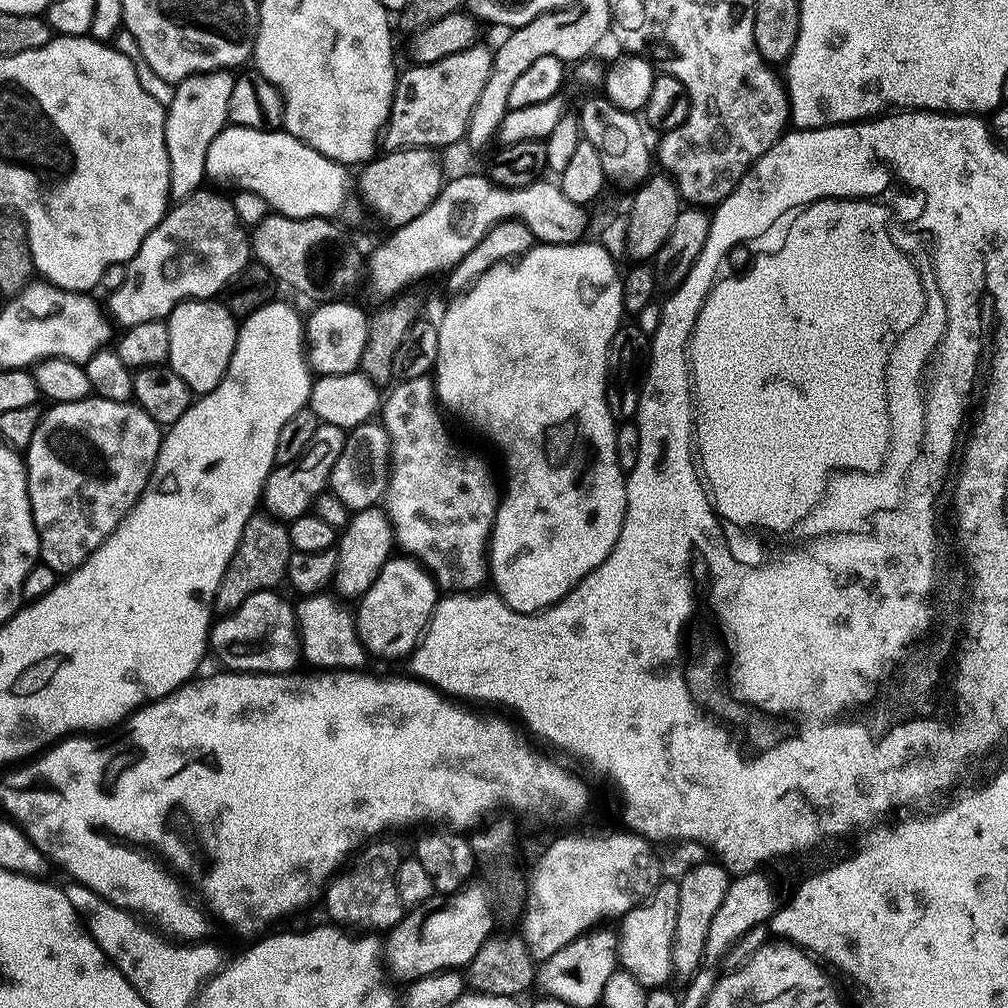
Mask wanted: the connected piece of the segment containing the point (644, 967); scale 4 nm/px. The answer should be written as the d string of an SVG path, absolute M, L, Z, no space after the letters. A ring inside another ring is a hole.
M673 882L661 883L655 896L647 904L635 908L629 916L623 917L624 930L619 931L620 963L619 967L629 972L642 986L649 990L660 990L674 980L676 966L674 962L674 942L678 930L678 906L680 905L680 886Z

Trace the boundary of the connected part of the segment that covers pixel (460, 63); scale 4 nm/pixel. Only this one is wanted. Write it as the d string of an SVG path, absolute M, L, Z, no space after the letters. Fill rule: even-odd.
M473 46L430 65L412 66L405 76L403 73L396 82L388 127L428 128L428 120L424 120L424 124L416 124L416 116L440 112L440 120L432 120L432 128L468 128L478 106L478 98L482 98L482 90L486 90L486 82L490 82L492 73L493 49L480 47ZM444 116L448 116L448 120L444 120Z

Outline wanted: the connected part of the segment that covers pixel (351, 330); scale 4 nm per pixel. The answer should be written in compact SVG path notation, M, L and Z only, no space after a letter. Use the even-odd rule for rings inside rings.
M324 302L320 309L306 320L306 355L309 365L317 377L349 376L352 372L360 372L362 354L366 354L366 342L370 338L369 313L363 312L352 302Z

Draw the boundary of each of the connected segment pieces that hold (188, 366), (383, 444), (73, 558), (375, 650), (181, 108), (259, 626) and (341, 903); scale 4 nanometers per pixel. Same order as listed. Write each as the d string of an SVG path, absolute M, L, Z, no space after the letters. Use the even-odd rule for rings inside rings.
M190 300L182 303L166 321L170 330L168 364L192 388L193 393L207 394L222 382L236 349L238 320L223 303Z
M369 422L351 429L342 450L342 458L332 471L331 491L352 514L377 507L388 493L388 478L392 462L392 443L383 423Z
M89 398L82 402L52 404L49 409L49 412L41 415L26 450L28 493L40 535L40 560L56 572L71 574L79 570L115 534L116 527L128 516L129 506L134 506L144 497L146 478L156 470L165 429L135 402L119 404ZM87 480L92 484L101 484L108 492L116 488L116 492L110 493L101 504L95 504L88 500L88 488L84 485Z
M392 558L388 561L380 580L363 596L365 608L358 612L364 651L373 657L385 656L388 660L396 655L408 658L415 653L417 645L427 633L424 631L429 631L438 601L438 585L424 568L416 562L400 565L397 560Z
M231 71L208 72L204 76L192 76L184 80L176 88L176 97L166 108L168 125L166 126L166 150L170 154L170 182L172 183L172 200L179 202L190 198L194 193L205 187L204 182L209 179L206 168L207 155L214 140L229 127L228 111L230 110L231 95L237 77Z
M279 591L259 592L248 596L242 606L227 613L223 618L217 619L212 626L210 637L210 648L225 665L229 672L243 672L245 674L263 674L265 676L278 676L281 674L292 674L297 671L296 663L302 660L300 651L300 625L296 623L295 607L280 597Z
M384 842L373 843L376 844L373 848L365 847L364 857L356 865L353 863L347 870L341 871L329 883L326 889L328 916L332 919L329 921L352 930L363 930L368 934L380 934L383 928L394 929L404 921L406 909L396 885L398 860L392 857L396 848L392 844L380 843Z

